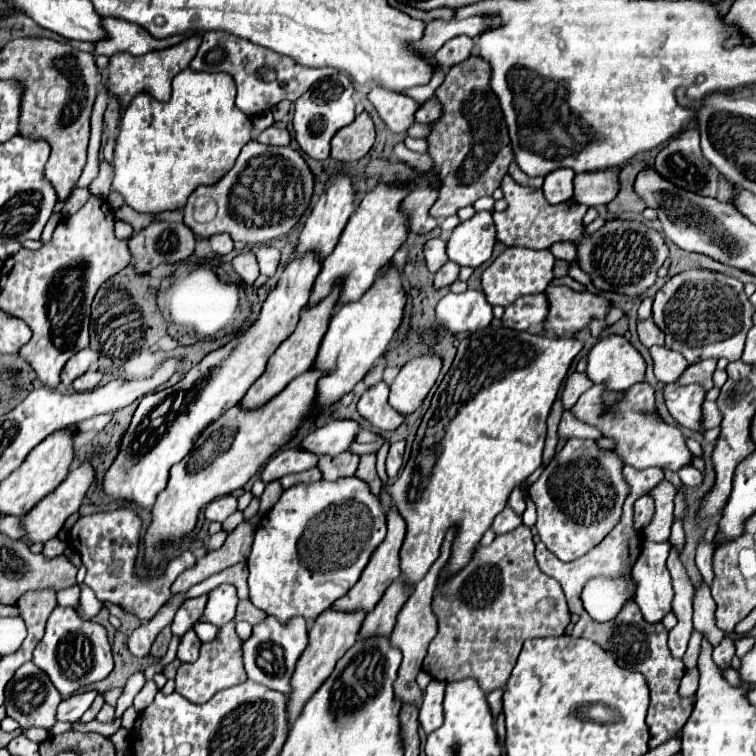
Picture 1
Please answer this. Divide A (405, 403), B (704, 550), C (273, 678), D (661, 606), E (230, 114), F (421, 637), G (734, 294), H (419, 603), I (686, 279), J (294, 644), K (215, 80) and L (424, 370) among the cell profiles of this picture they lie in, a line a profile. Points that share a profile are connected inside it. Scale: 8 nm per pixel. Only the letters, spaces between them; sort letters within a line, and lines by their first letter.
A L
B
C J
D
E K
F H
G I

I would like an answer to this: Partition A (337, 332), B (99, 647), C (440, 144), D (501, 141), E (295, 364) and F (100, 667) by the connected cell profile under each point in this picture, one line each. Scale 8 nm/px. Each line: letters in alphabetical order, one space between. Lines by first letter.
A
B F
C D
E

